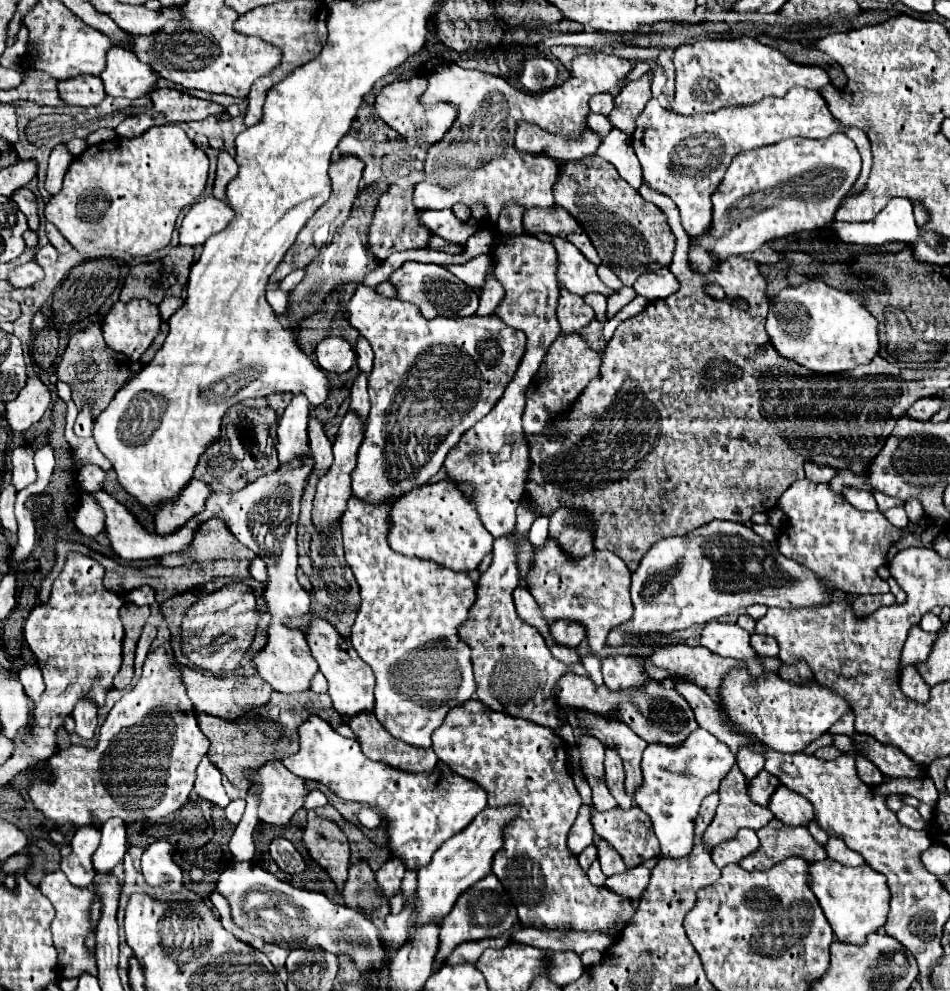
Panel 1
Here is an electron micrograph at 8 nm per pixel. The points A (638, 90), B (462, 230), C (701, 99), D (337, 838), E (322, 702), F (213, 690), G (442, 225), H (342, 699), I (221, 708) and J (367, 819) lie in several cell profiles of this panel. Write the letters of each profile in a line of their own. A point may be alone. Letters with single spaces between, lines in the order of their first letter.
A
B G
C
D
E
F I
H
J

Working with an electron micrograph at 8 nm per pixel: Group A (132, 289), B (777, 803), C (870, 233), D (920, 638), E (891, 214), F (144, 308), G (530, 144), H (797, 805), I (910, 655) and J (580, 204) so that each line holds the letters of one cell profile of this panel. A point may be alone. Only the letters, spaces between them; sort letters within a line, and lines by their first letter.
A
B H
C E
D I
F
G
J

